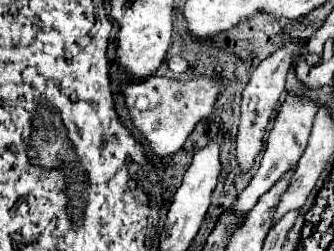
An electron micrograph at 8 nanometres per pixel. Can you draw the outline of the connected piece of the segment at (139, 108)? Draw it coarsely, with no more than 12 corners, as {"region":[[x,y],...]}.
{"region":[[150,76],[124,102],[152,154],[184,146],[220,84]]}

